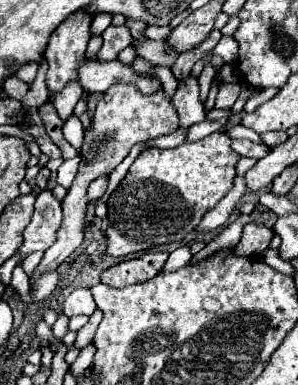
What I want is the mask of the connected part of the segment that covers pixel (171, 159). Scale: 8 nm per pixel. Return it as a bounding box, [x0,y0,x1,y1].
[103,132,241,256]

